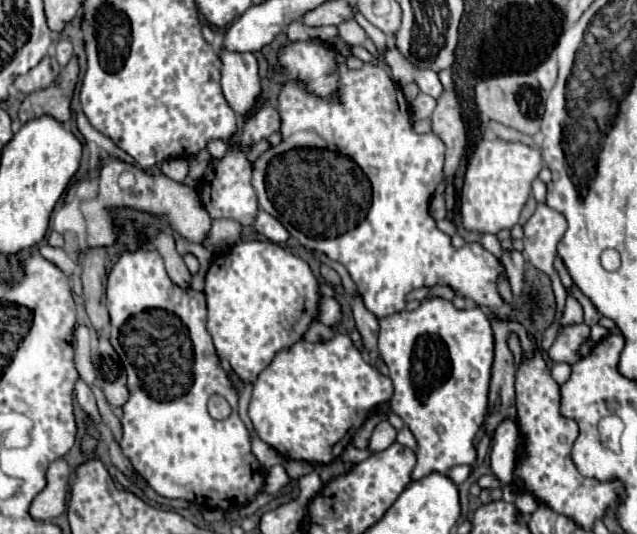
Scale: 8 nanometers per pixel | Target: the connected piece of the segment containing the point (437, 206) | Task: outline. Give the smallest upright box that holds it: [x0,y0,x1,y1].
[429,193,447,221]

